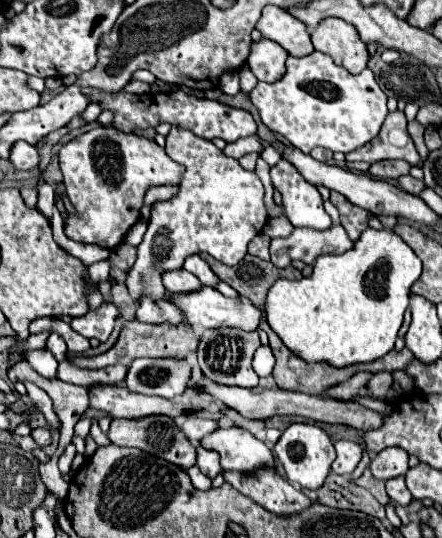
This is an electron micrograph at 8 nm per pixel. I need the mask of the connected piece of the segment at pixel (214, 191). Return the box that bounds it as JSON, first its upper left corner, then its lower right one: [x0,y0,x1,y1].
[125,126,269,304]

